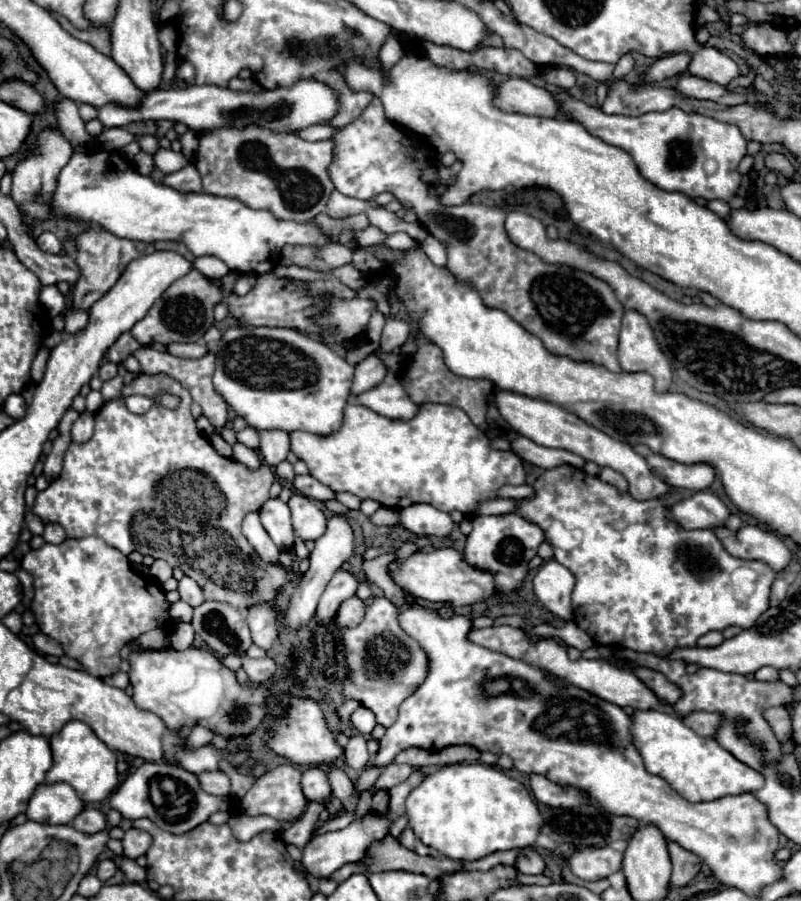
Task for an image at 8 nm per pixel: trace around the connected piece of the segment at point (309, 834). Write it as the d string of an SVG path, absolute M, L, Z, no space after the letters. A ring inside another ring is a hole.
M311 801L309 807L307 807L307 811L297 821L293 821L291 827L285 831L285 841L297 845L299 849L305 849L307 843L313 839L315 823L317 823L317 817L319 817L319 813L323 809L325 809L325 803Z

